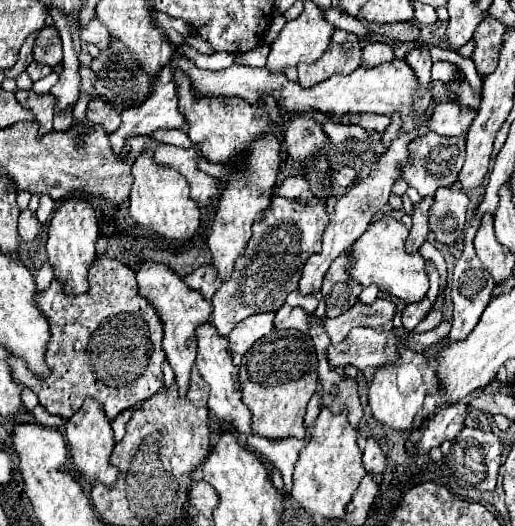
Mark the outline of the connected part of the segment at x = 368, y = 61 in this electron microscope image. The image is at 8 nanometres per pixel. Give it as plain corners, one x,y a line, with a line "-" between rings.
372,42
362,50
362,66
364,68
374,68
378,64
394,60
394,50
386,42

